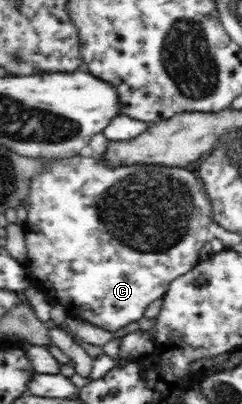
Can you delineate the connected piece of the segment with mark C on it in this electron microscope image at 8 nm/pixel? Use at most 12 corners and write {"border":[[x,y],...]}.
{"border":[[48,161],[26,271],[68,316],[139,323],[196,267],[193,169]]}

